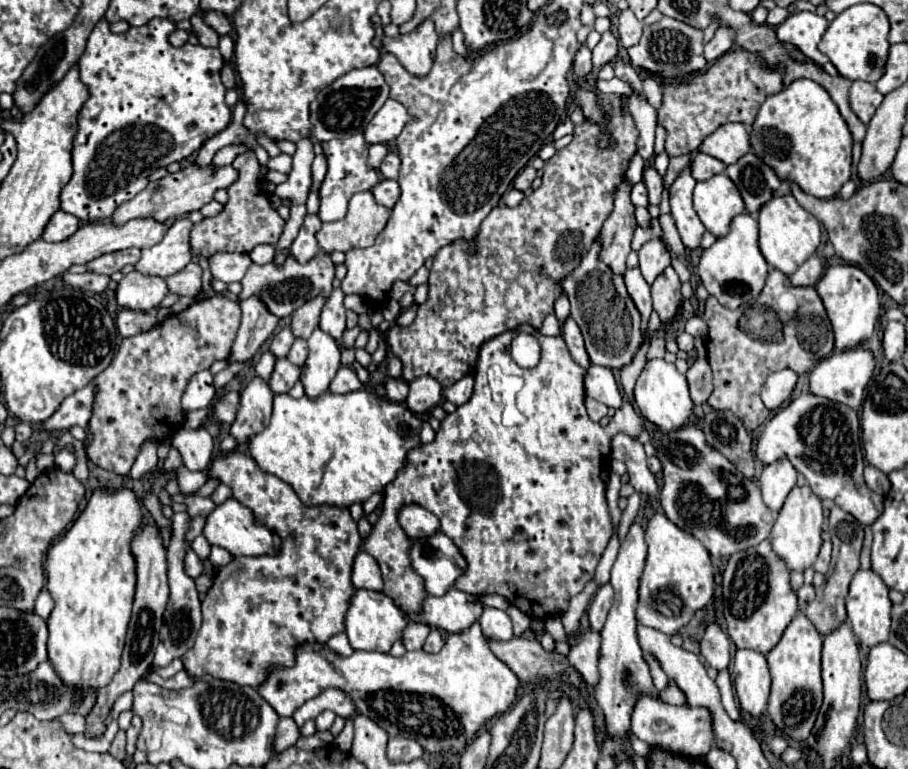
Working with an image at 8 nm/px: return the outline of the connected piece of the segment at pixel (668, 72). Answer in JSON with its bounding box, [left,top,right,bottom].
[628,16,706,80]

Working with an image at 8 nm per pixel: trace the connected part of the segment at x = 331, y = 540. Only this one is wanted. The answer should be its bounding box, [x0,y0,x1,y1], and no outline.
[174,450,360,688]

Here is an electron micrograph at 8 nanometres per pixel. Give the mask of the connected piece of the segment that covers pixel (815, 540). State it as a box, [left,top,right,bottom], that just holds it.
[772,484,824,570]

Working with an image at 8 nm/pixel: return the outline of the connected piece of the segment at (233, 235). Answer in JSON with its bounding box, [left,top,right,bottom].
[190,150,284,258]

